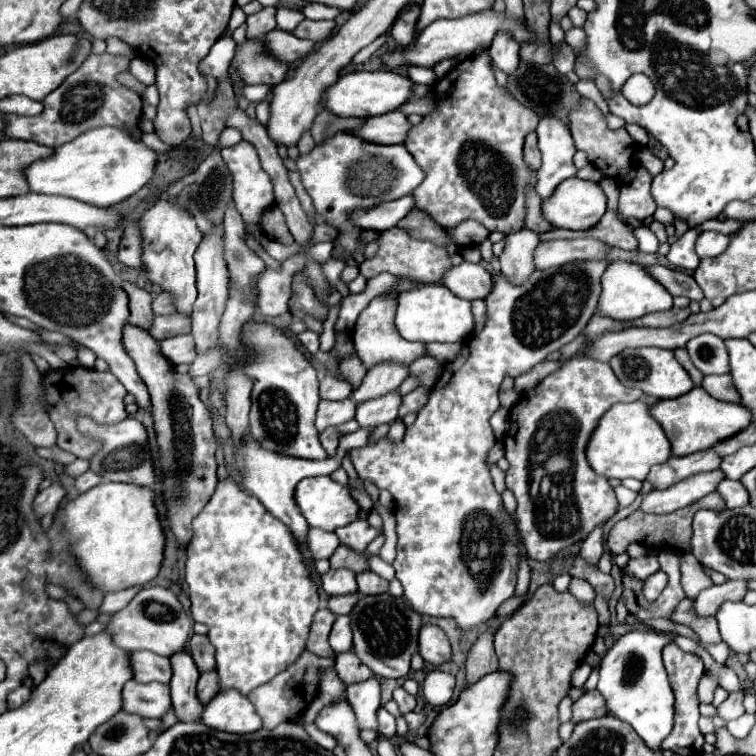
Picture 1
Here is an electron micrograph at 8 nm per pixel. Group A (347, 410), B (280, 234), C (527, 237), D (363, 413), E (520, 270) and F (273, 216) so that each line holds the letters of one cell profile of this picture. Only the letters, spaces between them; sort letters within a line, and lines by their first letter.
A
B F
C E
D

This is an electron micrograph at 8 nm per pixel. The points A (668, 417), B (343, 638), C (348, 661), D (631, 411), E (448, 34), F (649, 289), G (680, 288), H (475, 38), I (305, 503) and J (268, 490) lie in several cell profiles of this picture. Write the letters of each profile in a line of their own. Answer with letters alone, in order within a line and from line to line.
A
B
C
D
E H
F
G
I
J

